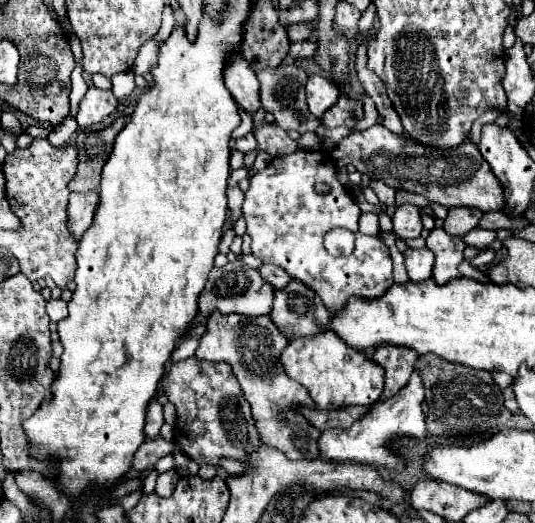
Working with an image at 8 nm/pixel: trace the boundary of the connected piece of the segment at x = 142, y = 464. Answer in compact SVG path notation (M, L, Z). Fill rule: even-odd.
M147 439L147 443L143 443L135 455L135 469L145 473L147 469L151 469L161 457L171 455L175 449L175 443L169 443L165 439Z

